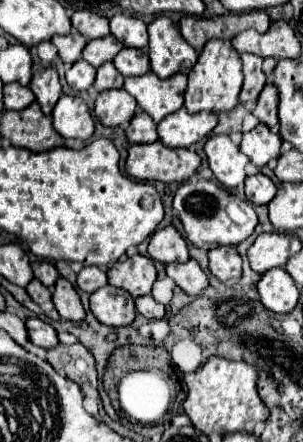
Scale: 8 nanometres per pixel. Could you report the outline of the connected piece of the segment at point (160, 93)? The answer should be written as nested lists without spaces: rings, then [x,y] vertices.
[[[146,72],[142,76],[126,78],[124,88],[128,90],[128,94],[136,98],[138,106],[154,122],[160,122],[164,116],[182,108],[186,84],[188,84],[188,78],[184,74],[174,74],[162,80],[154,72]]]

